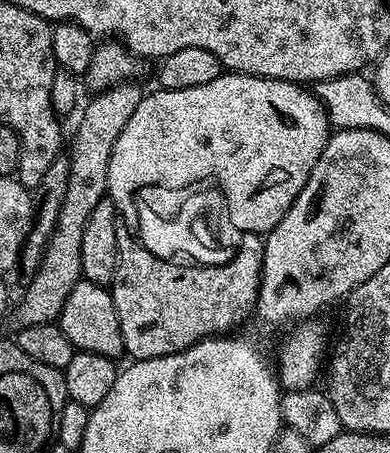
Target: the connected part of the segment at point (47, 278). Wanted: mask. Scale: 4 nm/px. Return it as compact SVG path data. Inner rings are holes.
M129 80L120 82L116 86L111 86L108 90L102 90L91 95L88 107L84 110L84 115L80 118L80 123L76 126L76 139L72 142L72 154L68 158L70 164L70 180L62 200L62 208L58 212L58 224L54 232L48 238L48 245L44 247L42 264L37 268L36 275L27 283L24 290L24 299L20 302L20 307L16 310L17 323L20 326L33 326L34 324L55 323L60 317L62 308L66 304L66 296L74 288L76 282L81 281L80 257L82 256L82 232L86 232L86 220L90 220L90 212L98 208L101 198L105 197L108 188L108 169L110 168L110 156L118 136L122 136L122 128L126 128L126 120L134 116L134 108L144 98L145 91L136 87L135 81Z

